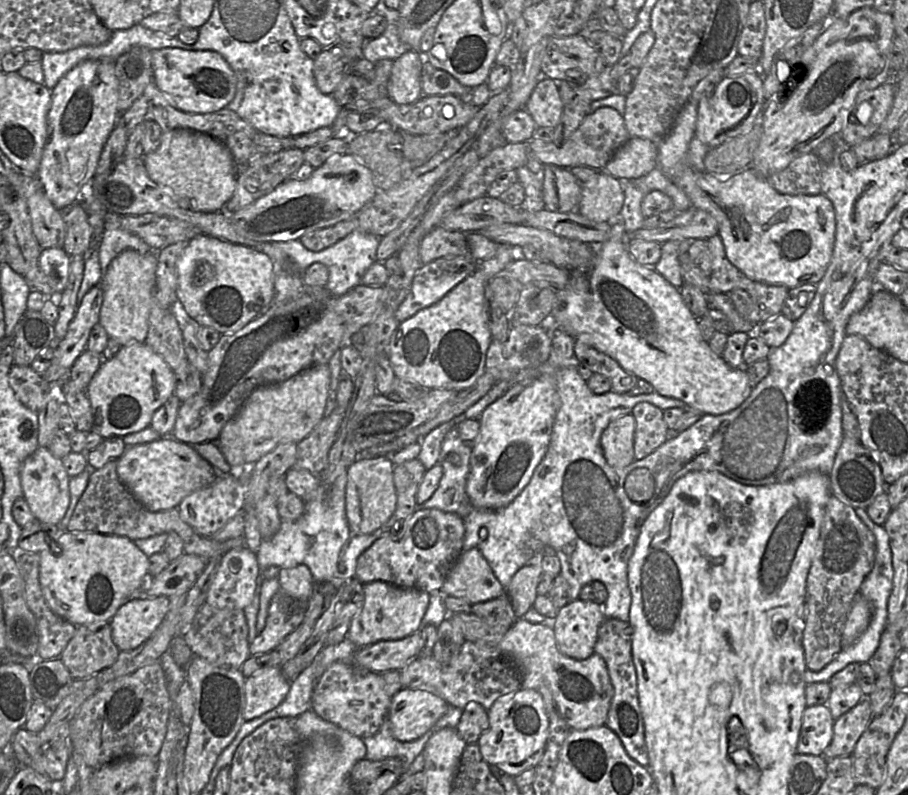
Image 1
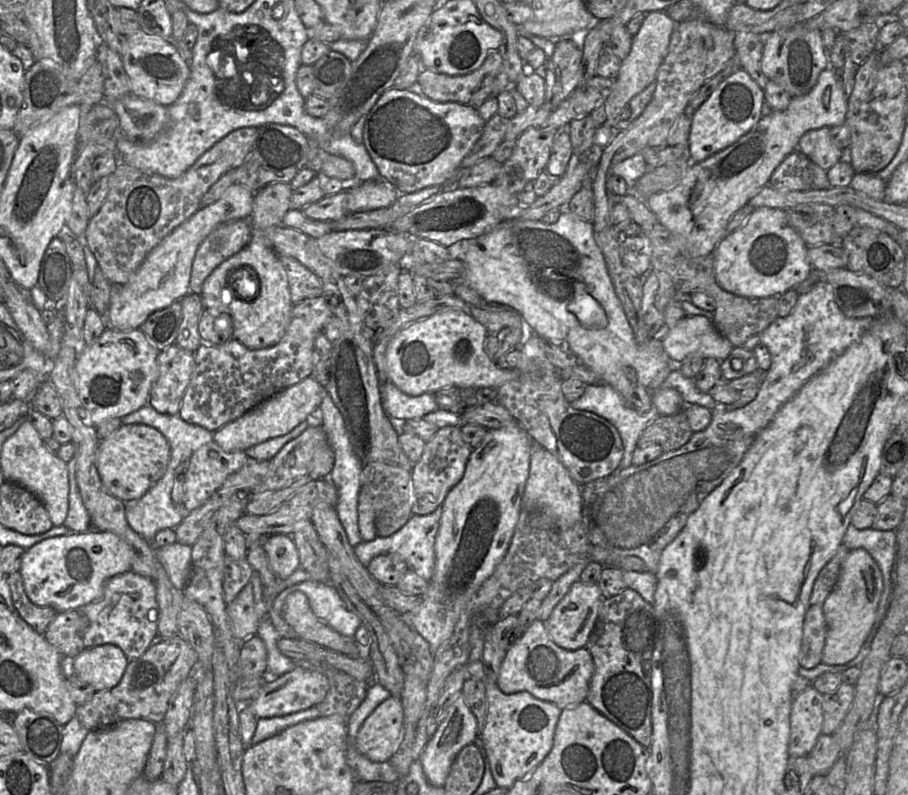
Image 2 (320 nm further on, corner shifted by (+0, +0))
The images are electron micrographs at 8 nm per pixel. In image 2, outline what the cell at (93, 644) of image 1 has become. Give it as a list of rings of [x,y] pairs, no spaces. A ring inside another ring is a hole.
[[[80,610],[58,612],[43,634],[62,656],[75,658],[85,649],[80,635],[82,616]]]

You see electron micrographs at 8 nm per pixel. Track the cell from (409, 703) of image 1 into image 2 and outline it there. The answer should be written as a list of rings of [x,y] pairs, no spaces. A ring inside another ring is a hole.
[[[389,697],[366,719],[356,737],[356,748],[371,762],[389,762],[404,736],[400,697]]]

